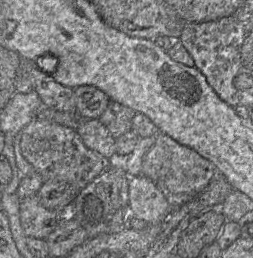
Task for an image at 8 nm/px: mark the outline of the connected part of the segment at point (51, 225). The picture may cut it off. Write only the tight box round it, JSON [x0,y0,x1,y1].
[20,195,64,239]

